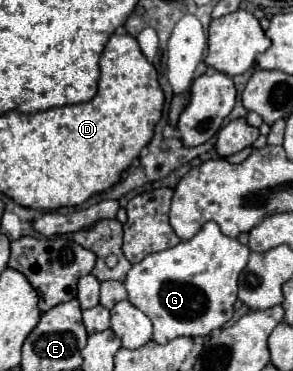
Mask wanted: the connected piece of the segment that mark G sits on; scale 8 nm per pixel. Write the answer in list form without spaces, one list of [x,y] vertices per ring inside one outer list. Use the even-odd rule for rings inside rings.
[[[209,221],[201,231],[179,245],[151,253],[135,263],[125,279],[129,301],[153,323],[153,339],[161,345],[175,337],[209,335],[233,317],[237,279],[249,259],[249,247],[225,237],[217,223]]]

